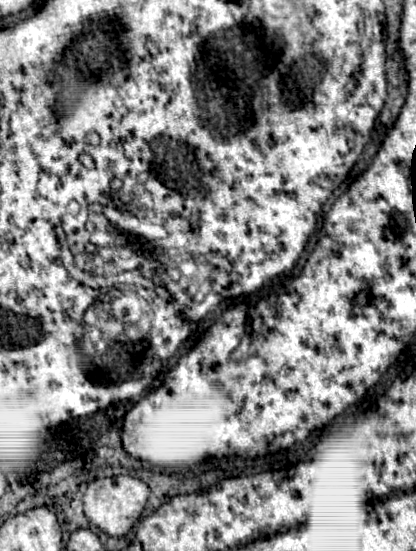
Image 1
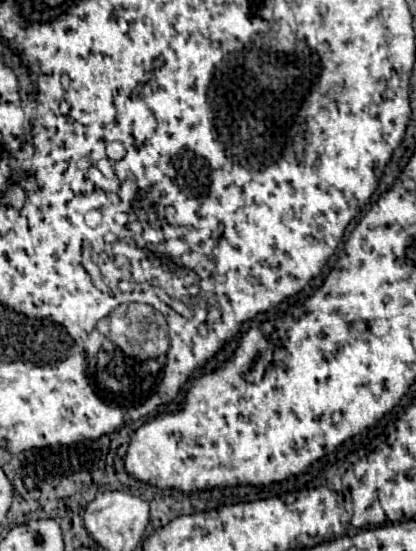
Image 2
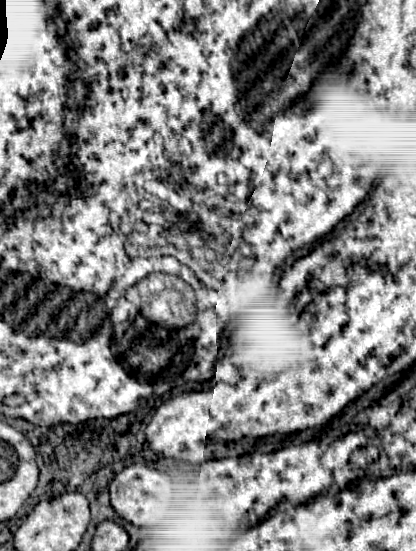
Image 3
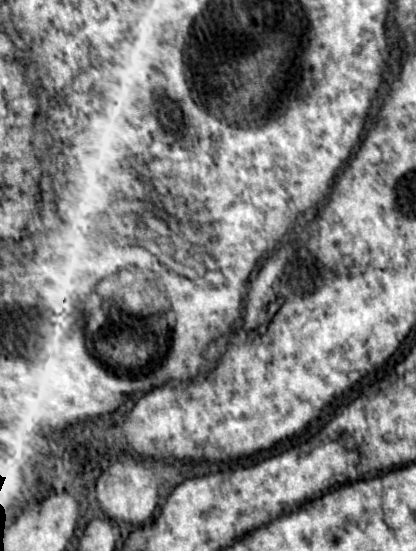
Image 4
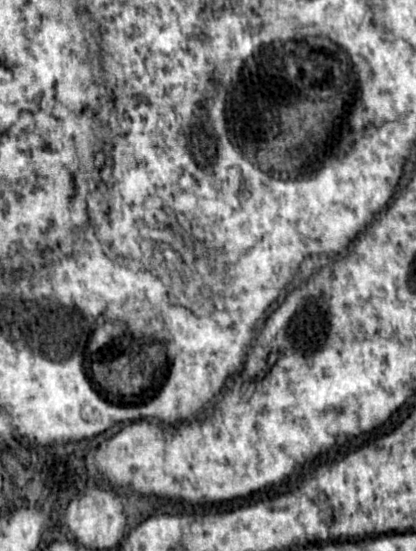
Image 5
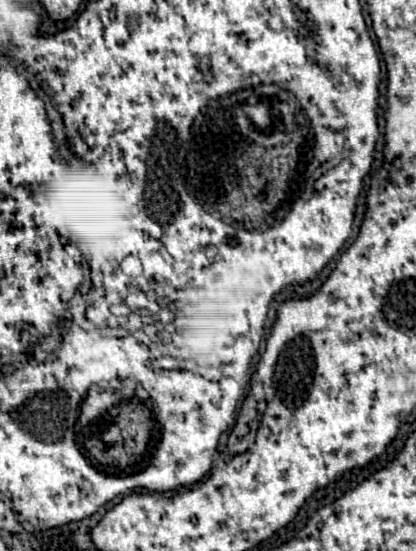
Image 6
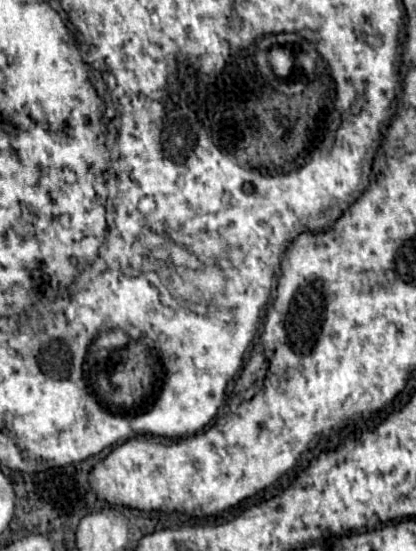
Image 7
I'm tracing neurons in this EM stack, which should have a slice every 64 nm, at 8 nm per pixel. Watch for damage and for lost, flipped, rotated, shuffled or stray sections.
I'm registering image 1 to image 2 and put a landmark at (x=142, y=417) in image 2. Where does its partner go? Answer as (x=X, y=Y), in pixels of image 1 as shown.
(x=131, y=402)

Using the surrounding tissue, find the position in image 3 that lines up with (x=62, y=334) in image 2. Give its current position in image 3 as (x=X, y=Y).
(x=90, y=304)

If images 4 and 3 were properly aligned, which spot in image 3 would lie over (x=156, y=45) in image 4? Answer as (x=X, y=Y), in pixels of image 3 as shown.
(x=207, y=57)

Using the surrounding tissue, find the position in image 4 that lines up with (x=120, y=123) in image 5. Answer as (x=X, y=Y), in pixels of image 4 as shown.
(x=75, y=121)

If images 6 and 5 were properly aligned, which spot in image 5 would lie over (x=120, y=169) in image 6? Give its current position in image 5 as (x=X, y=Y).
(x=165, y=102)

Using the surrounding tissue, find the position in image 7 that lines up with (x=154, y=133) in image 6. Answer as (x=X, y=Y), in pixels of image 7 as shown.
(x=175, y=76)

